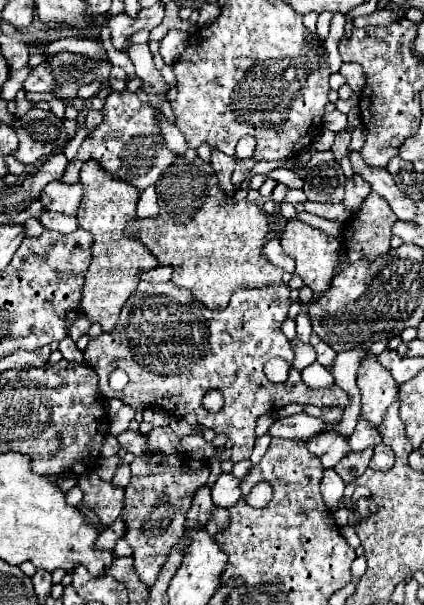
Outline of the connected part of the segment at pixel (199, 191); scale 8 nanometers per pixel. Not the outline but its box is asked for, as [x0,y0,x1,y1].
[128,156,284,310]

